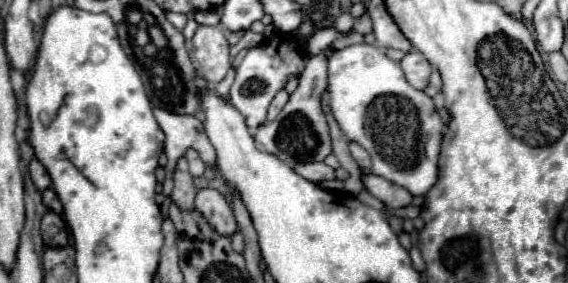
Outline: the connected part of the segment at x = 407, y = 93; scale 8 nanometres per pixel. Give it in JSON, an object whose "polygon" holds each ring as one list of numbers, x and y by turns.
{"polygon":[[362,42,332,52,332,56,328,58,328,104,344,136,358,142,372,156,372,174,406,188,412,196,424,196,436,184,436,162,440,154,444,122,434,110,432,98,412,88,404,78,400,64,390,60,384,50,376,48,374,44]]}

